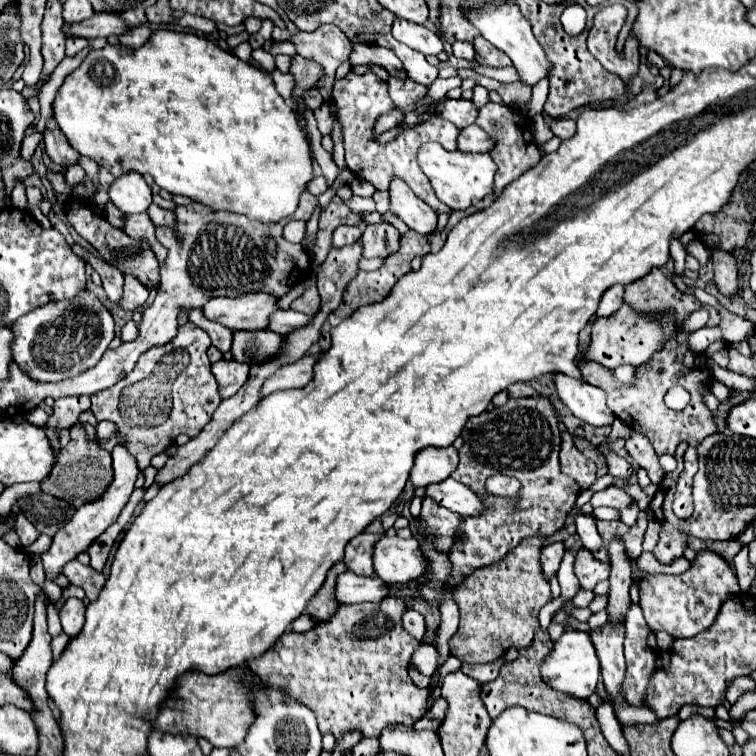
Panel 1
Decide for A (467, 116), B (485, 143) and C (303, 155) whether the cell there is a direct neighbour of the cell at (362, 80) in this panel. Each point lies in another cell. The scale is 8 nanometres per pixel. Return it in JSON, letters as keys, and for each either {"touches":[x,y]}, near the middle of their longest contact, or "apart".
{"A":{"touches":[448,120]},"B":{"touches":[456,139]},"C":"apart"}

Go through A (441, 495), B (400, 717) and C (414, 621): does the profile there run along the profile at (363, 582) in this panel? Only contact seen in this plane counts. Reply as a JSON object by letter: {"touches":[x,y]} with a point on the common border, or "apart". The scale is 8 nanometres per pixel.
{"A":"apart","B":{"touches":[364,601]},"C":"apart"}

